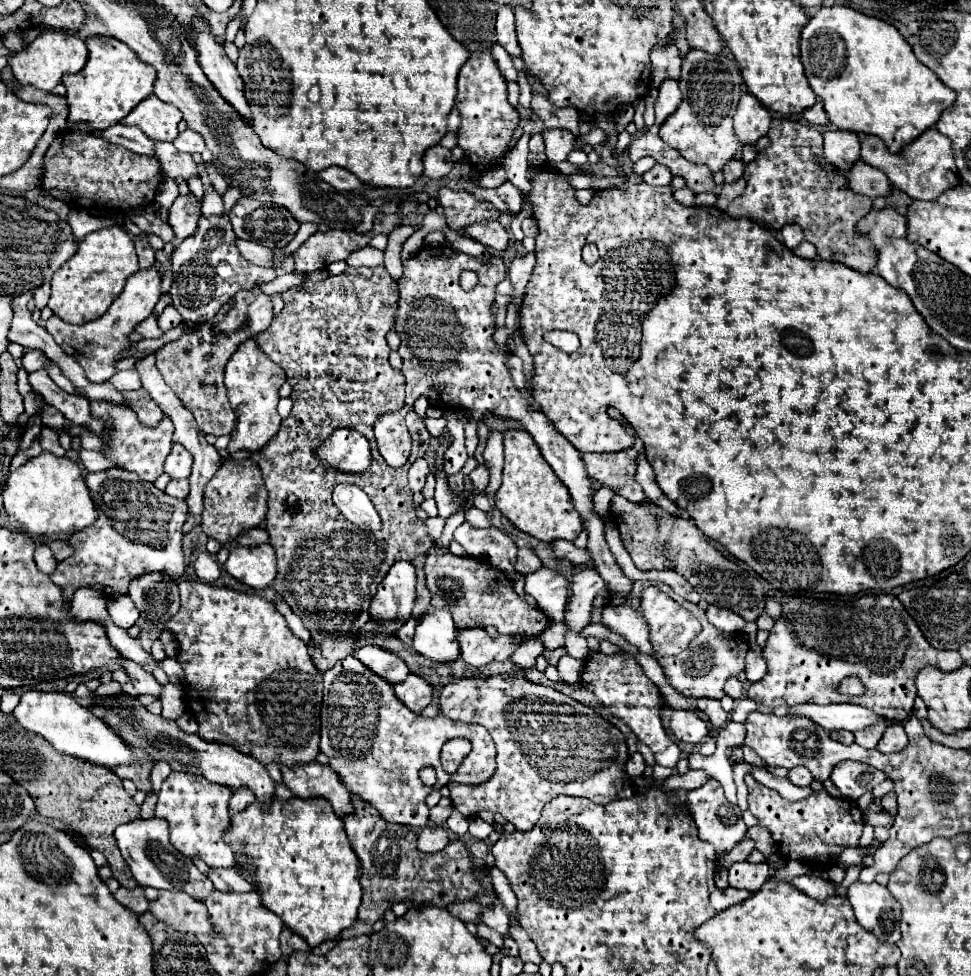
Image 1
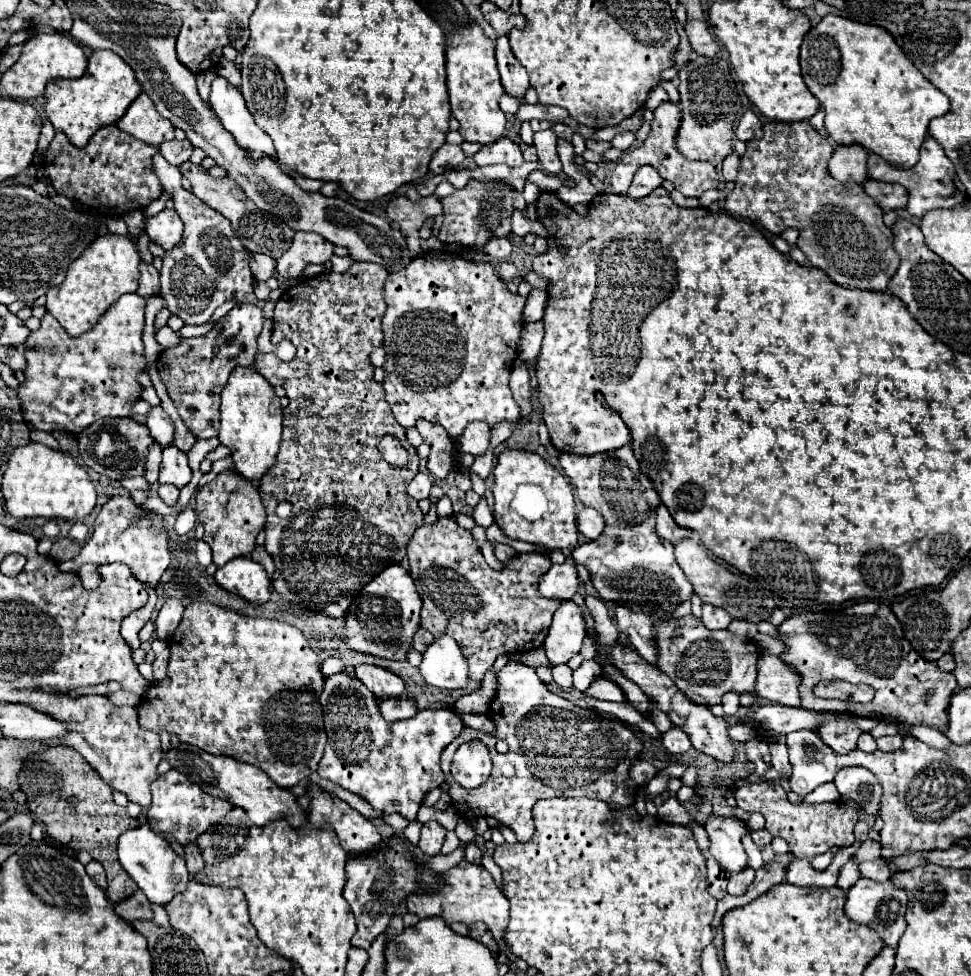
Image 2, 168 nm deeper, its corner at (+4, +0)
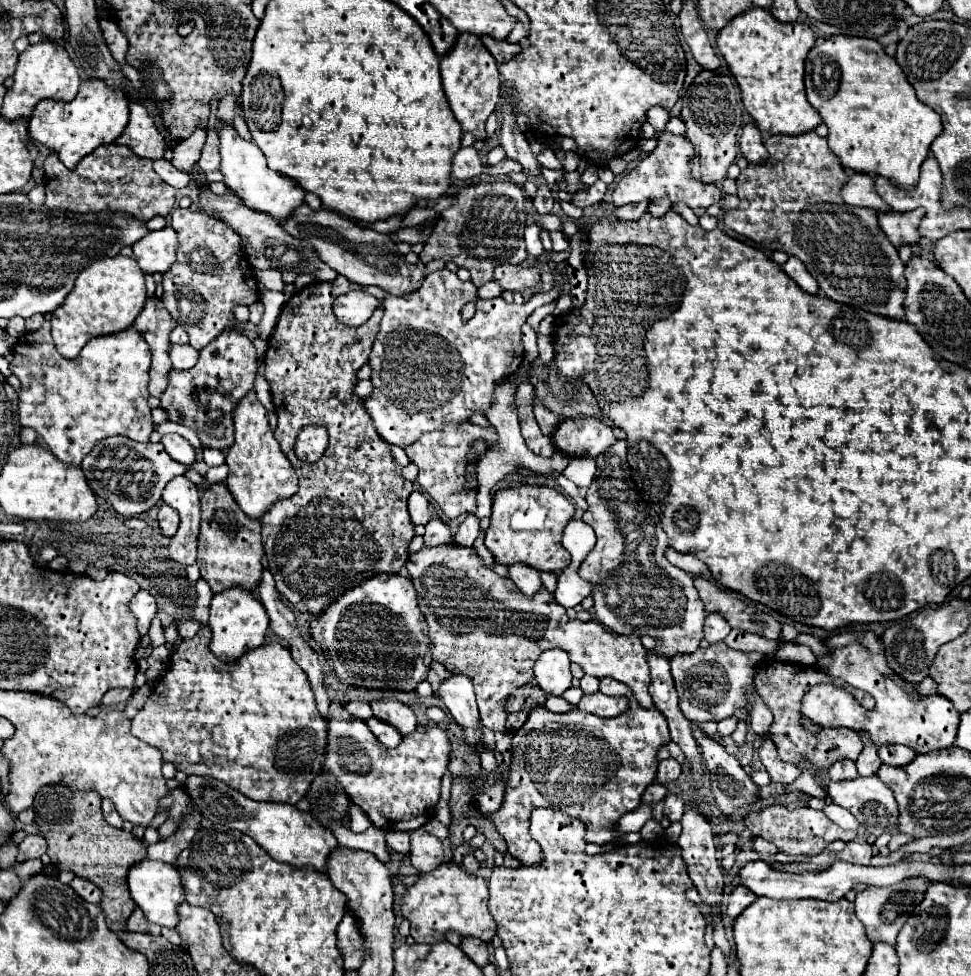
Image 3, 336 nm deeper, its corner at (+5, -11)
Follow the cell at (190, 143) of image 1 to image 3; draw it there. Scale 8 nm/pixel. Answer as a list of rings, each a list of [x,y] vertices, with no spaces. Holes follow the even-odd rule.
[[[157,159],[157,161],[153,161],[153,169],[157,171],[157,175],[165,181],[165,183],[169,183],[171,187],[187,187],[187,183],[191,181],[191,177],[189,177],[189,173],[185,173],[185,171],[181,171],[181,169],[177,169],[171,161],[167,161],[167,159]]]

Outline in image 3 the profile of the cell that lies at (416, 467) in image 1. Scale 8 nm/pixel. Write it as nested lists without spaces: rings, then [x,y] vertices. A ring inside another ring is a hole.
[[[413,491],[409,495],[409,515],[411,515],[411,521],[415,525],[421,525],[421,523],[427,523],[431,517],[429,517],[429,499],[425,497],[425,493],[421,491]]]

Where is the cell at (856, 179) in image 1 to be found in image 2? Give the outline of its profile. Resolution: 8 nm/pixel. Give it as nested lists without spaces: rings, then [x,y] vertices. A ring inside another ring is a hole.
[[[866,180],[864,192],[868,192],[868,196],[872,196],[884,212],[906,208],[906,202],[908,202],[908,190],[904,186],[898,186],[898,184]]]

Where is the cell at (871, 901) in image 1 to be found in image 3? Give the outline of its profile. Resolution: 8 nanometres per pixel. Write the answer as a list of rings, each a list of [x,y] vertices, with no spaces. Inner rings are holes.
[[[905,879],[905,881],[891,885],[891,887],[867,887],[865,891],[857,893],[855,915],[865,925],[869,941],[871,943],[895,945],[895,939],[897,939],[903,923],[907,921],[907,917],[911,915],[915,905],[919,901],[923,901],[925,889],[927,889],[925,879]]]

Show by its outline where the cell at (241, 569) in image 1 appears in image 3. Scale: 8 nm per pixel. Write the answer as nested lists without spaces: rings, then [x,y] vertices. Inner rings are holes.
[[[231,587],[231,591],[221,591],[213,595],[211,617],[209,617],[209,629],[213,633],[211,651],[221,661],[233,661],[241,657],[245,651],[263,645],[267,627],[269,627],[269,615],[265,607],[259,603],[259,599],[255,599],[253,591],[243,591],[243,587]]]

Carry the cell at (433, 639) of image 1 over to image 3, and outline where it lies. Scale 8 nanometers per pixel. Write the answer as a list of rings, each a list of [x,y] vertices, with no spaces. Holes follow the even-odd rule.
[[[449,673],[447,679],[439,683],[437,697],[445,703],[447,711],[453,715],[453,719],[465,729],[465,741],[473,747],[477,743],[483,743],[481,731],[479,731],[479,713],[473,693],[473,683],[467,675]]]

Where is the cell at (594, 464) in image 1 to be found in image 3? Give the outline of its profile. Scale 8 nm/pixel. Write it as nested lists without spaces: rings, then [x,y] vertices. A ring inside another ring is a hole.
[[[621,439],[615,443],[605,455],[597,457],[597,473],[587,489],[587,503],[589,509],[583,513],[583,521],[587,521],[597,535],[597,543],[593,551],[585,557],[579,567],[579,575],[593,585],[593,599],[595,599],[595,615],[597,621],[607,627],[609,631],[623,633],[623,635],[651,635],[659,639],[655,647],[657,653],[673,657],[677,653],[693,653],[703,639],[703,619],[705,607],[693,587],[691,575],[679,571],[665,559],[667,535],[659,523],[659,515],[641,499],[635,491],[635,483],[631,483],[631,471],[627,467],[627,445]]]

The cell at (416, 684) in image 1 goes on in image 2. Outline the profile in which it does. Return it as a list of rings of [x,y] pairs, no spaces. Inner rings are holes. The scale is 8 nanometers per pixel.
[[[390,698],[390,700],[384,700],[380,704],[380,714],[384,716],[386,722],[398,722],[398,720],[406,720],[410,718],[412,714],[416,714],[416,704],[412,698],[404,698],[404,700],[396,700],[396,698]]]

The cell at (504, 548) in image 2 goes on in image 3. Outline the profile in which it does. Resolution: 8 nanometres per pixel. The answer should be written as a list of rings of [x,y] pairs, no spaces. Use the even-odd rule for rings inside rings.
[[[515,563],[509,565],[509,577],[515,581],[515,585],[525,593],[525,595],[535,595],[541,589],[541,579],[539,579],[539,571],[523,565],[523,563]]]

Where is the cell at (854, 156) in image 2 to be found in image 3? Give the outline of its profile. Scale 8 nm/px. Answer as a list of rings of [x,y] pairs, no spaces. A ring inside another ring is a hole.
[[[851,173],[845,187],[841,189],[841,197],[849,205],[861,205],[875,211],[889,211],[887,203],[877,195],[873,177],[867,173]]]

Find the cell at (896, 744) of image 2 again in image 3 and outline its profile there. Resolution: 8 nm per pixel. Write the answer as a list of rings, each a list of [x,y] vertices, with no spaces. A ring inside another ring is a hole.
[[[883,745],[883,747],[879,747],[879,757],[885,765],[901,767],[901,765],[907,765],[913,761],[915,751],[911,751],[905,745]]]

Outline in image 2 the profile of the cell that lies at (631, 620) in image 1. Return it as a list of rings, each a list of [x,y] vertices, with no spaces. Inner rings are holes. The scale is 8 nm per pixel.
[[[666,614],[652,619],[652,622],[660,652],[658,668],[666,676],[672,676],[674,684],[688,696],[688,700],[702,706],[714,706],[720,704],[726,692],[756,694],[754,686],[760,650],[752,640],[730,634],[728,630],[708,630],[692,614],[675,619],[672,614]]]

